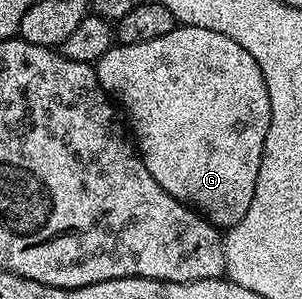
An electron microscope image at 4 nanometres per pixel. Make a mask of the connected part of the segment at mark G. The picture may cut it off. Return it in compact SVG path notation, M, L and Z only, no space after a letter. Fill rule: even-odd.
M176 25L172 33L164 33L164 37L156 37L156 41L110 47L108 53L93 64L93 69L111 100L126 110L125 118L136 150L142 156L144 169L156 177L156 185L187 207L193 207L215 227L236 226L240 217L248 213L248 205L252 205L264 137L268 137L270 128L268 89L260 65L256 65L256 57L252 57L248 49L240 49L232 37L224 37L224 33Z

